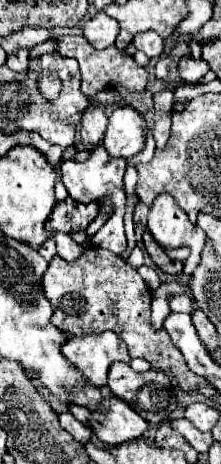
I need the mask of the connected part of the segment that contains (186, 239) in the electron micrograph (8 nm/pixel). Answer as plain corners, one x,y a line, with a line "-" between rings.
160,194
148,212
148,228
154,236
154,240
162,248
178,248
178,246
190,246
192,254
185,261
183,274
192,275
192,270
200,262
200,254
204,248
204,230
200,230
196,224
188,220
188,214
184,214
178,208
178,202
170,194

